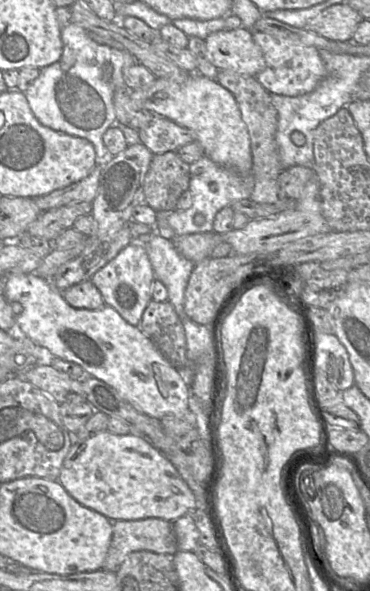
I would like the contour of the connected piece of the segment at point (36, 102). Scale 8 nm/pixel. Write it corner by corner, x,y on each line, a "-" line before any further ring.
73,22
62,27
61,39
61,58
40,69
38,78
24,94
42,125
89,140
94,145
99,163
113,157
104,145
103,134
116,121
114,92
117,88
125,88
123,70
138,62
126,50
96,43
84,28

